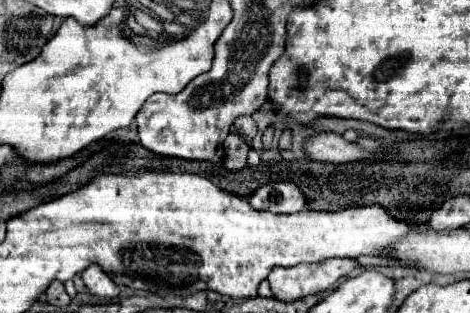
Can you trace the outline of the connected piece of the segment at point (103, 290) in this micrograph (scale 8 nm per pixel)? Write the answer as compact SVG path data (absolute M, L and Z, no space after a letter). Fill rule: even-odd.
M90 265L82 271L82 279L88 287L90 293L100 295L100 297L118 297L120 287L114 283L114 279L98 265Z

